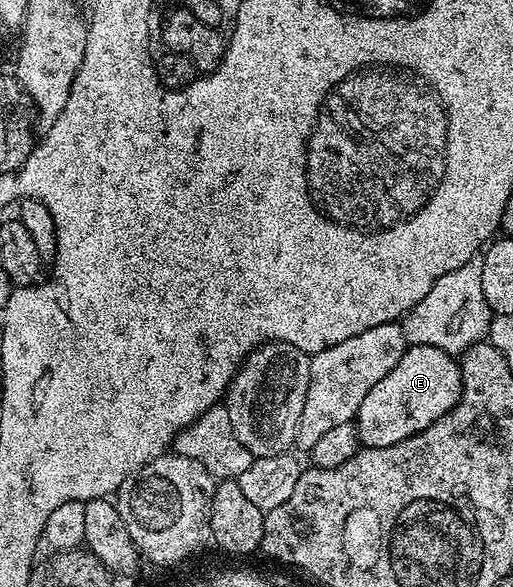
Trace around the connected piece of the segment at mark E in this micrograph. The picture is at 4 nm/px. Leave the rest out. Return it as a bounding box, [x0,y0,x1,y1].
[356,346,462,448]

